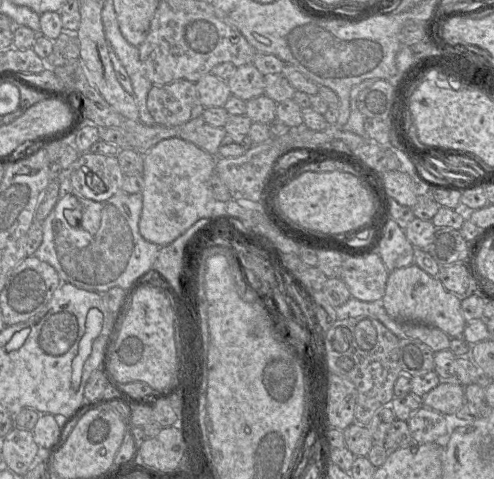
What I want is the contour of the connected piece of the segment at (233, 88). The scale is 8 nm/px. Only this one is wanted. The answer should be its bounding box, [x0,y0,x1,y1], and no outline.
[227,64,264,101]

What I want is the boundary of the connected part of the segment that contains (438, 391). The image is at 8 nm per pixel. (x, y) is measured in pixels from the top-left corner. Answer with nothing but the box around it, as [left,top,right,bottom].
[420,383,466,415]

